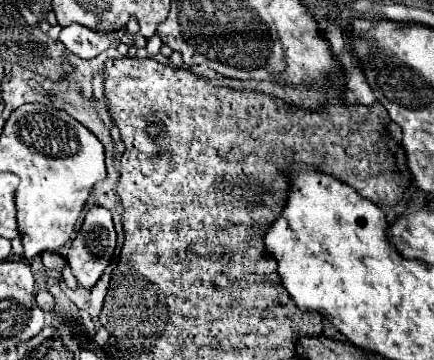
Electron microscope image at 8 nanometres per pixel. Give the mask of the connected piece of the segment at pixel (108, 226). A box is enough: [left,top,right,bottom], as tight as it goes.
[67,207,117,289]

